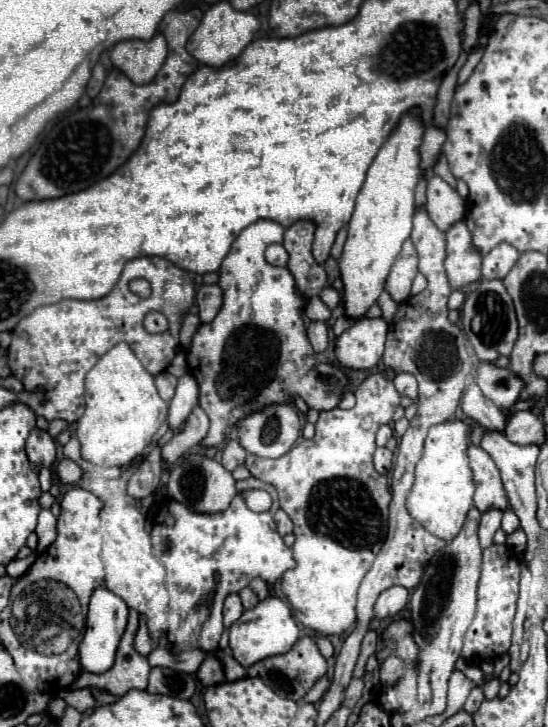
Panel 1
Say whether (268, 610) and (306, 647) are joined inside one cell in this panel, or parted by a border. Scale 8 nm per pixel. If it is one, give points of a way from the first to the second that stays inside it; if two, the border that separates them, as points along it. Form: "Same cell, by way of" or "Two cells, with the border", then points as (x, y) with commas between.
Two cells, with the border (247, 669), (256, 664), (256, 662), (264, 660), (264, 658), (287, 654), (303, 634)

